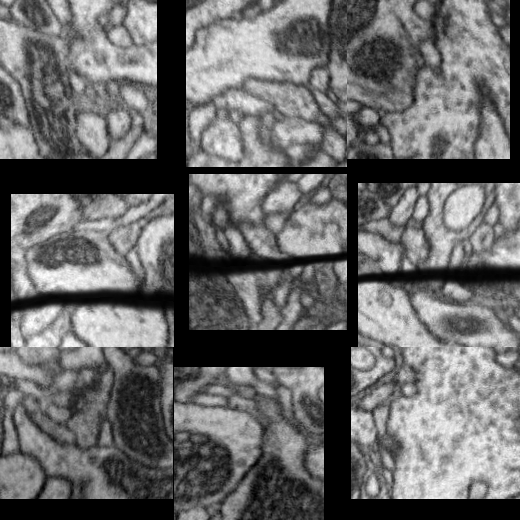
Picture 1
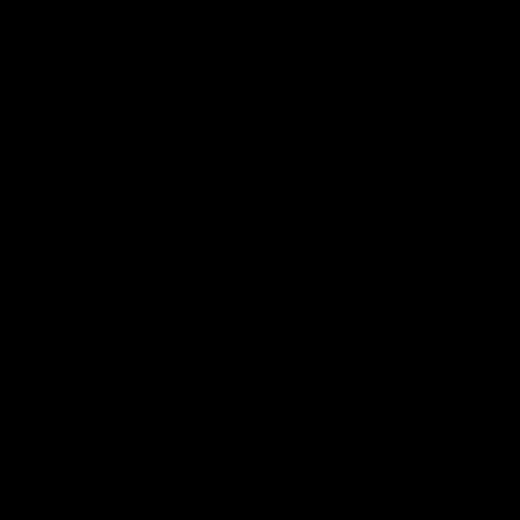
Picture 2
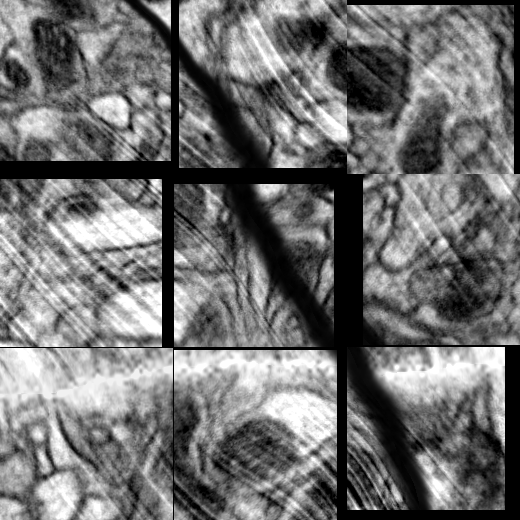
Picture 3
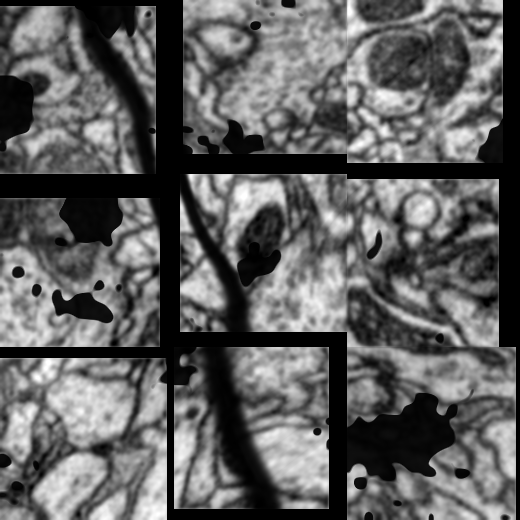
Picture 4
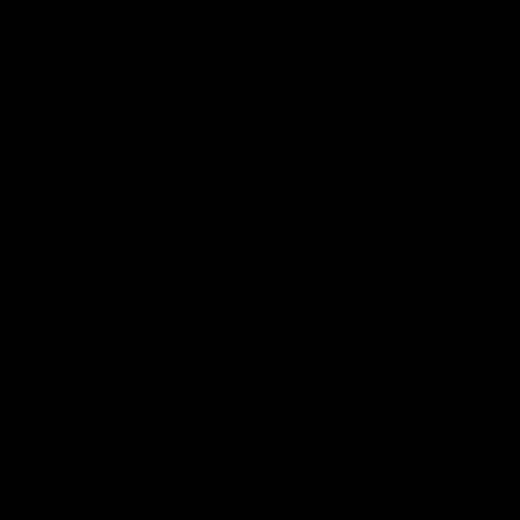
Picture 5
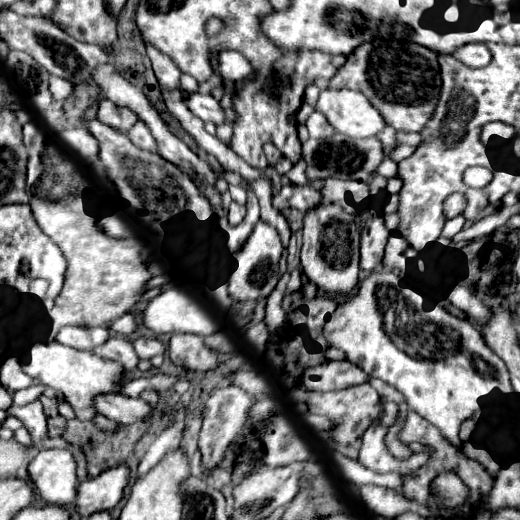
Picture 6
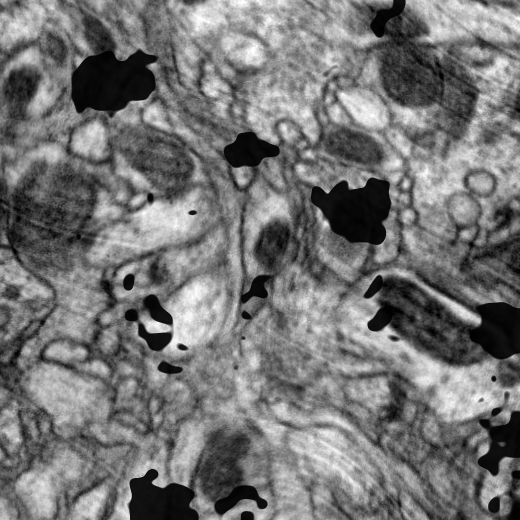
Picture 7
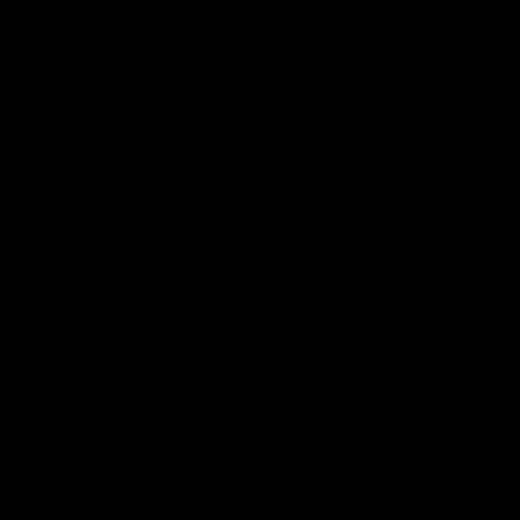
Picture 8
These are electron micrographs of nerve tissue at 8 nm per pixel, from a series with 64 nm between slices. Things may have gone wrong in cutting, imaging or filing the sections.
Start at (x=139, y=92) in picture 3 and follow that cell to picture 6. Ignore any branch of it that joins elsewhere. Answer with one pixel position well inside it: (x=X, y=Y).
(x=121, y=120)

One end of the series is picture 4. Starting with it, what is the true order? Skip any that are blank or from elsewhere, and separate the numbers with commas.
4, 7, 6, 3, 1

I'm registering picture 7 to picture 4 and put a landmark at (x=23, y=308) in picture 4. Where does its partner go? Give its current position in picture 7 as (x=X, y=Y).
(x=3, y=295)

